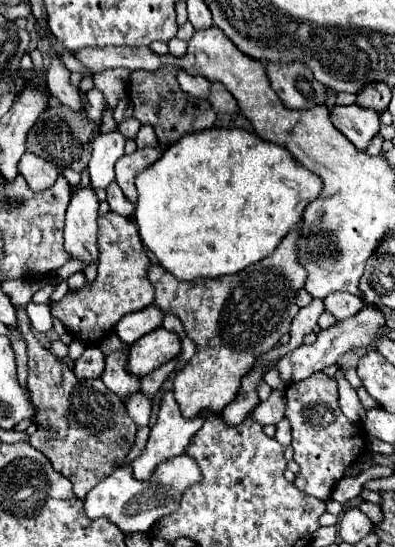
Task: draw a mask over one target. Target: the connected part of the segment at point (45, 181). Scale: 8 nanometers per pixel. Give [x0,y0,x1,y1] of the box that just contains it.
[18,151,58,191]

